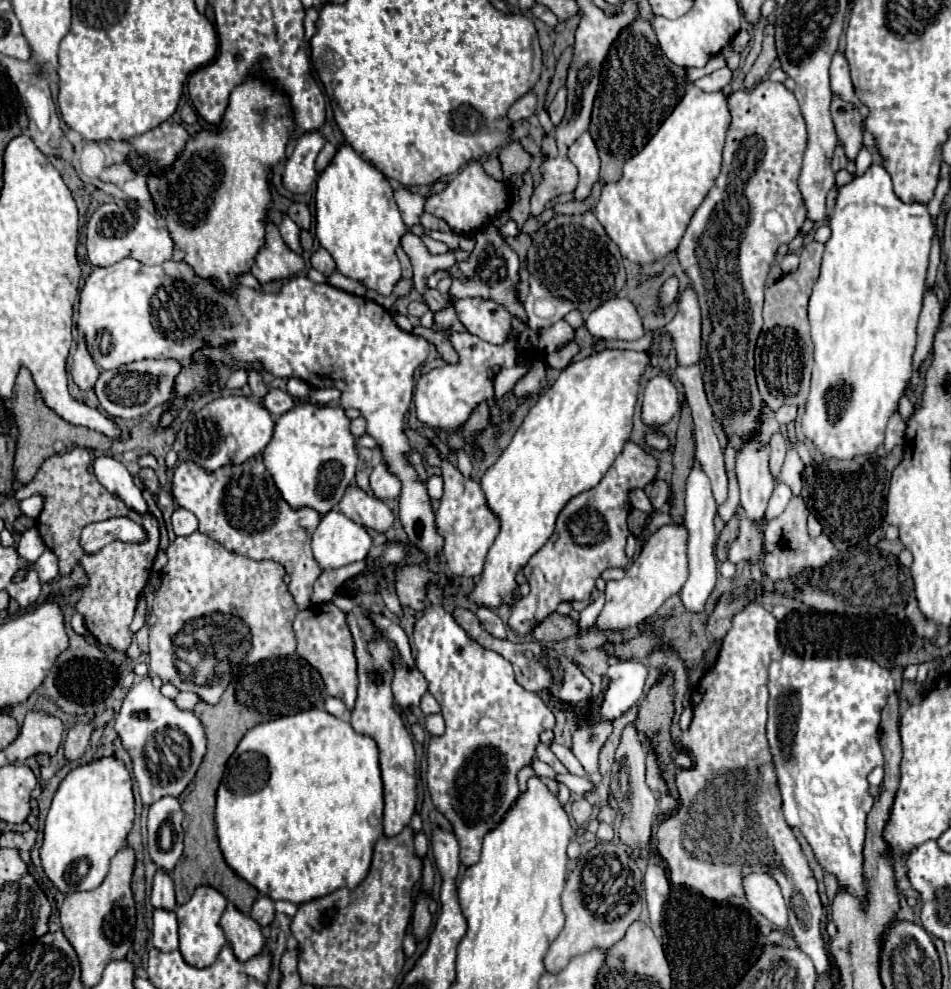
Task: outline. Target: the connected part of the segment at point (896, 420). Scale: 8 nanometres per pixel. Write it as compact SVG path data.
M896 410L888 422L888 428L886 428L886 440L884 440L884 446L886 450L890 452L896 444L902 444L904 442L904 430L906 430L906 422L902 420L900 412Z

